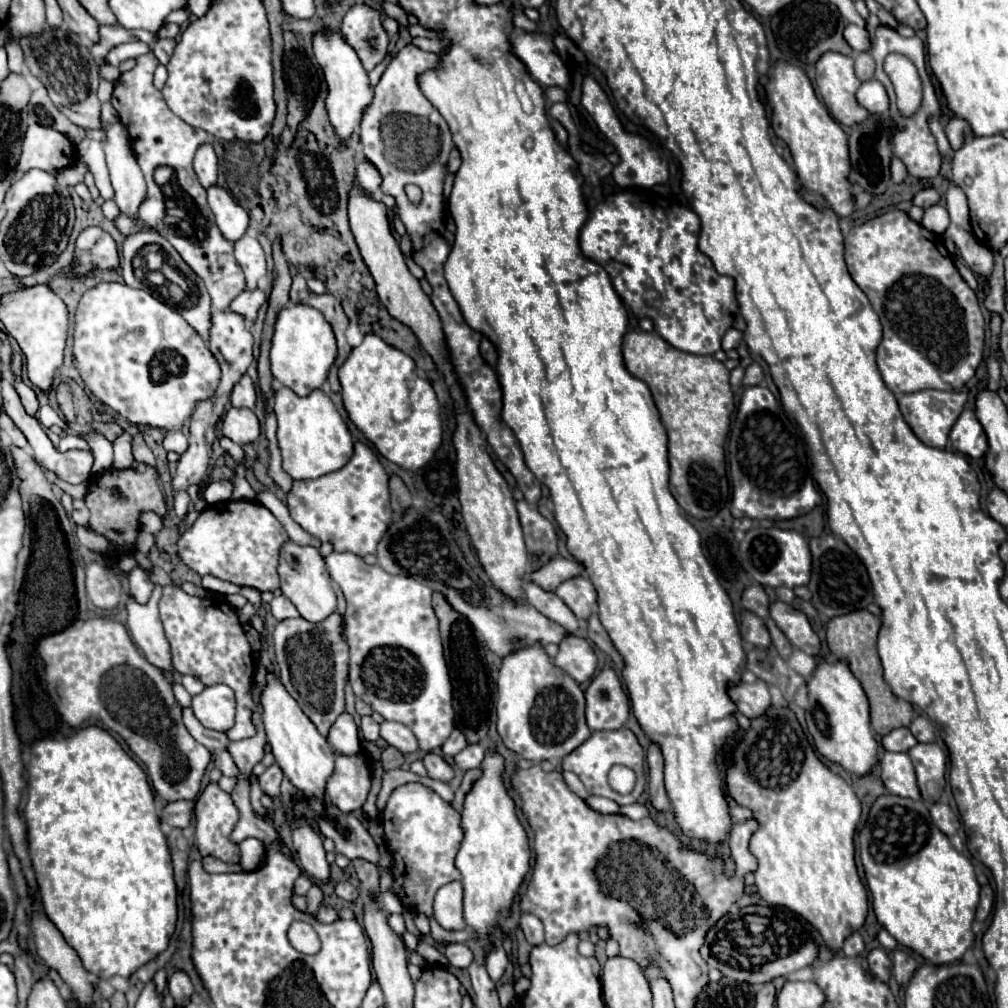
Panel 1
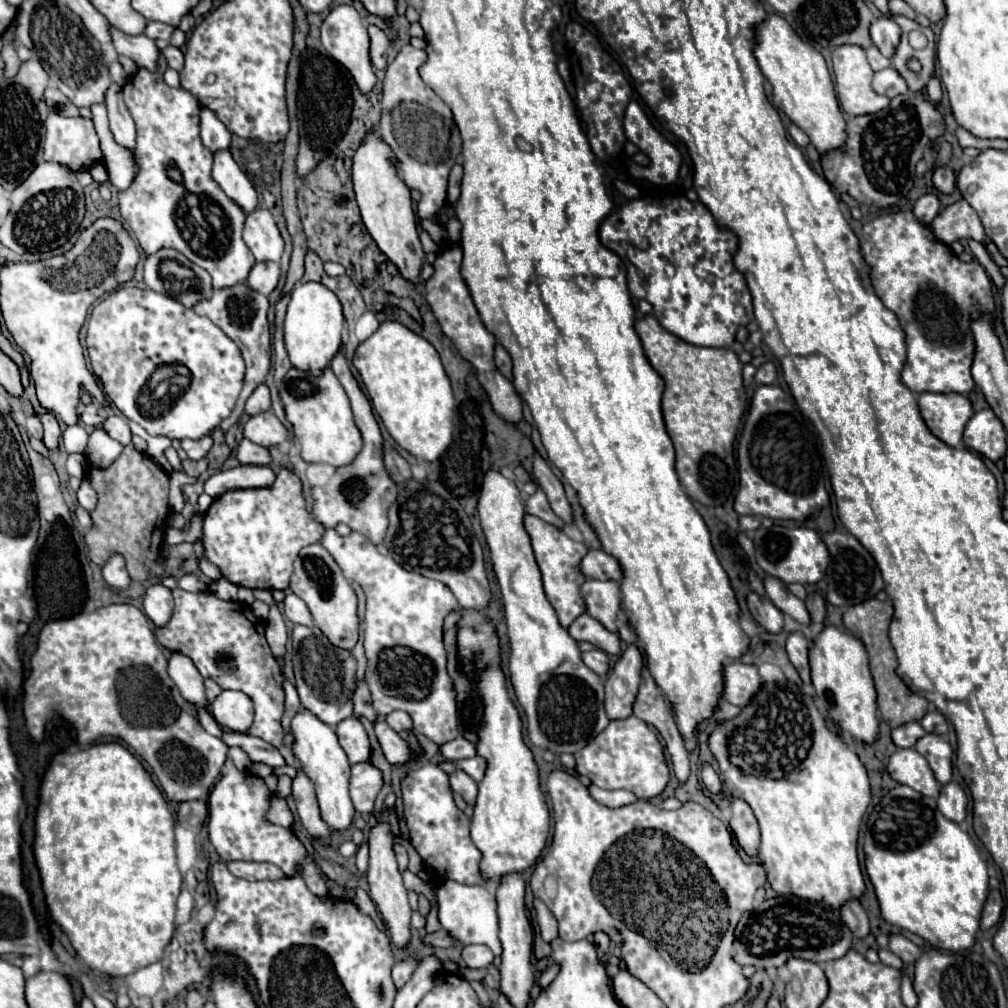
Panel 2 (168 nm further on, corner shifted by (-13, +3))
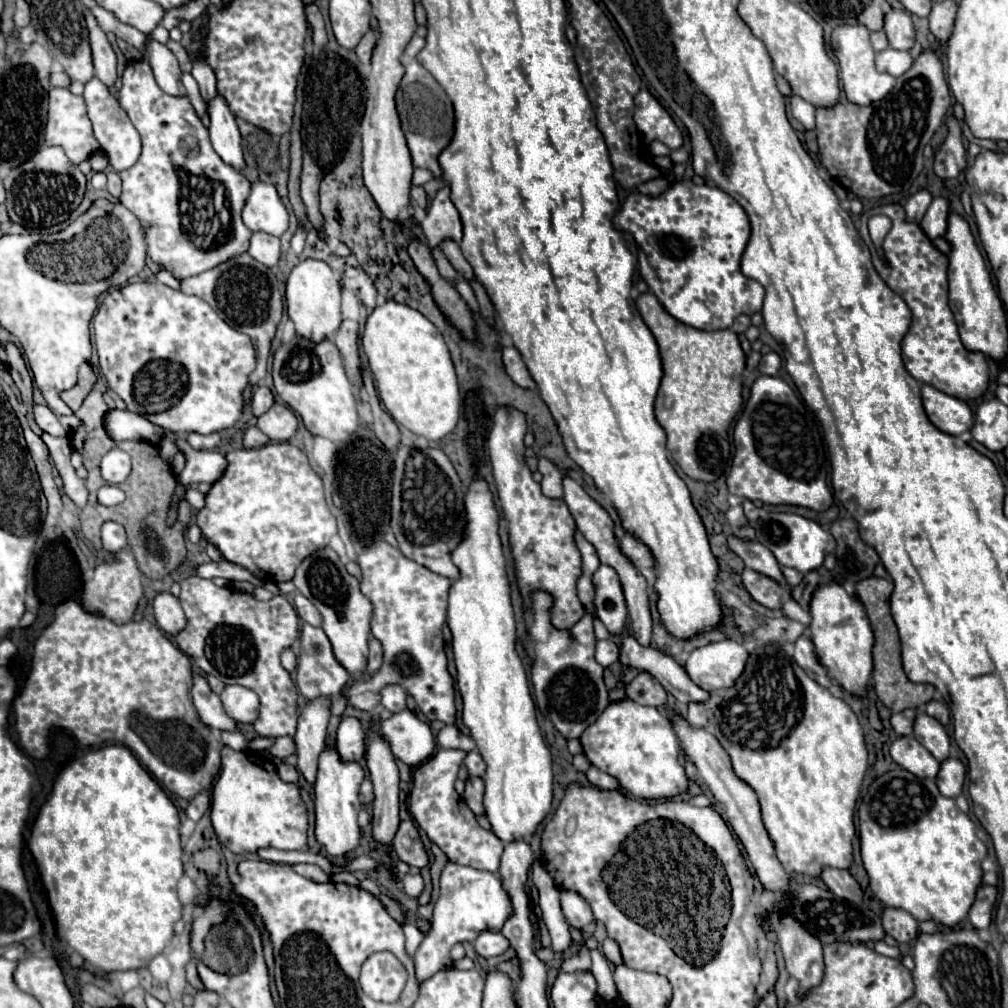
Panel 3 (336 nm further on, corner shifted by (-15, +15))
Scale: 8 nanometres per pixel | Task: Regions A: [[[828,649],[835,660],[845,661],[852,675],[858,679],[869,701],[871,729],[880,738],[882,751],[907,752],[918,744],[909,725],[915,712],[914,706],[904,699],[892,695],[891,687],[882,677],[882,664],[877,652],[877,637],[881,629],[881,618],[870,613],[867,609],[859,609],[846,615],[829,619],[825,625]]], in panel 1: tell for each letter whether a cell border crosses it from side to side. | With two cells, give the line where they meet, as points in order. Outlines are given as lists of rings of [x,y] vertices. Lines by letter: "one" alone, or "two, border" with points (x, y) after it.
A: two, border (908, 728), (906, 726), (899, 726), (879, 737)

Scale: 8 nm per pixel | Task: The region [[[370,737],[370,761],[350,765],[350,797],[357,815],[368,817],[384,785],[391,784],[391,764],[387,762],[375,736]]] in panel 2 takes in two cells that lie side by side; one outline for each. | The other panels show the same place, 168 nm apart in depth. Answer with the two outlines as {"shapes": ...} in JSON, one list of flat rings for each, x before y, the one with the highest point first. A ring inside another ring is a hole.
{"shapes":[[[369,736,370,737,370,746,371,746,371,756,370,756,370,764,373,764,373,766,379,768,381,770,382,774,382,780,384,782,384,785,390,785,391,784,391,764,387,762,385,755,383,754,383,751,381,750,380,744,378,744,378,741,376,740,375,736]],[[370,761,350,765,350,797,357,815,368,817,374,811,375,799,384,786,381,770]]]}

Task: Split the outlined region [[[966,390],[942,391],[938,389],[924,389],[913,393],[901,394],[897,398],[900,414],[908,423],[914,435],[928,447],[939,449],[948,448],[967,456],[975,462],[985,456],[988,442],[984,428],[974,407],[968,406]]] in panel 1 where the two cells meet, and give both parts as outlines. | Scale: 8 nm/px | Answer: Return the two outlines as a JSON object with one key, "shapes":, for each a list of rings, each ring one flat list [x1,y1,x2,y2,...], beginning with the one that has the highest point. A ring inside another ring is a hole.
{"shapes":[[[924,389,913,393,901,394,897,398,900,414,908,423,914,435,928,447,939,449,949,447,949,434,958,416,968,406,966,390,942,391,938,389]],[[967,406,954,422,949,434,949,445,972,462,985,456,988,442,974,407]]]}

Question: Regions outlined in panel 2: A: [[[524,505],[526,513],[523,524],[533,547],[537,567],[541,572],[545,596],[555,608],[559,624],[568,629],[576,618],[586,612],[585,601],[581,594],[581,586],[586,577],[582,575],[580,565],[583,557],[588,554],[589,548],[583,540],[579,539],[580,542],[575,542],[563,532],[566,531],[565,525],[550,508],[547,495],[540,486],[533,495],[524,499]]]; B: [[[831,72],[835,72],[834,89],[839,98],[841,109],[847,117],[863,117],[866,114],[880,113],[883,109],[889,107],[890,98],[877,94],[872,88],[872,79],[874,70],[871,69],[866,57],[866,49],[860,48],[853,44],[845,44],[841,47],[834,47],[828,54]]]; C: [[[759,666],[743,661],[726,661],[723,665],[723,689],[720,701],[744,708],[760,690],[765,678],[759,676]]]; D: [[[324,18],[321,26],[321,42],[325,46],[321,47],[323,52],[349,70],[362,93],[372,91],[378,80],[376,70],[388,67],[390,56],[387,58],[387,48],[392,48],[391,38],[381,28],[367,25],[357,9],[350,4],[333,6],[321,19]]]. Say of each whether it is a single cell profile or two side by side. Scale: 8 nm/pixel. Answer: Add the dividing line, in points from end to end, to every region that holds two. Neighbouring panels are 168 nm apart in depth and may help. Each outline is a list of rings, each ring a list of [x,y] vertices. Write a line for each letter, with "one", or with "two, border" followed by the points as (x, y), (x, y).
A: two, border (526, 513), (537, 515), (546, 522), (564, 528)
B: one
C: one
D: two, border (368, 25), (368, 57), (370, 63), (376, 69)

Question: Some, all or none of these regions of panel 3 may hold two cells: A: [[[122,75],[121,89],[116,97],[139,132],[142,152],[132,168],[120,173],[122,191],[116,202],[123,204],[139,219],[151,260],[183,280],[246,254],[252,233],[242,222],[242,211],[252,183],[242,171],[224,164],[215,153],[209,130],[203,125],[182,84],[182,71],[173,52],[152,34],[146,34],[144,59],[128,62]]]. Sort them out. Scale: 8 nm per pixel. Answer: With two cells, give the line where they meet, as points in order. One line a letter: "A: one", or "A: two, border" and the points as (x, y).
A: two, border (144, 59), (151, 68), (155, 82), (165, 92), (173, 95), (186, 95)

